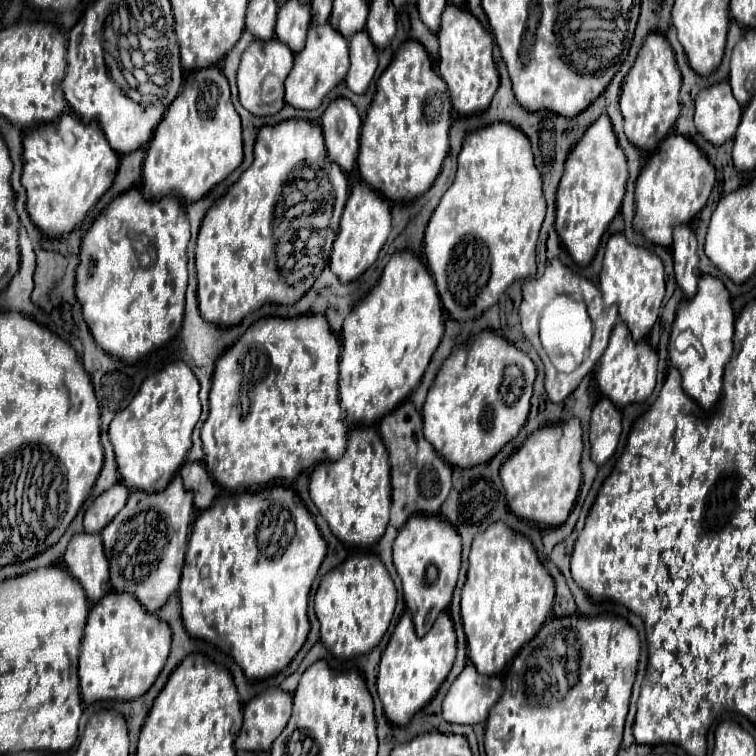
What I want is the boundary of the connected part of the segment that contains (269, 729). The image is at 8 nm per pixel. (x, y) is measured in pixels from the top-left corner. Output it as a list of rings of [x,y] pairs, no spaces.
[[[267,688],[243,712],[243,726],[235,740],[239,750],[269,750],[291,716],[293,696],[281,688]]]

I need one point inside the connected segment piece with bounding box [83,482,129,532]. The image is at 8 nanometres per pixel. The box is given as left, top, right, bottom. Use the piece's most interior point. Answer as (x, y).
(105, 506)

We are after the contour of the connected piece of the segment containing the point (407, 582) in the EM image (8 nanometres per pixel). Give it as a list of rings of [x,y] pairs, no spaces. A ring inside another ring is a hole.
[[[411,516],[393,540],[393,562],[403,582],[403,596],[407,610],[413,616],[415,630],[423,636],[437,614],[441,614],[451,602],[461,568],[461,538],[455,526],[443,522],[439,516]]]

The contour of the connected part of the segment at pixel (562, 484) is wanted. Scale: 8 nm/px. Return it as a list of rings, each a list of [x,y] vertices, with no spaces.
[[[579,418],[543,426],[535,434],[531,434],[525,444],[515,450],[501,466],[501,480],[511,512],[519,518],[545,526],[563,524],[581,488],[581,454],[583,428]]]

